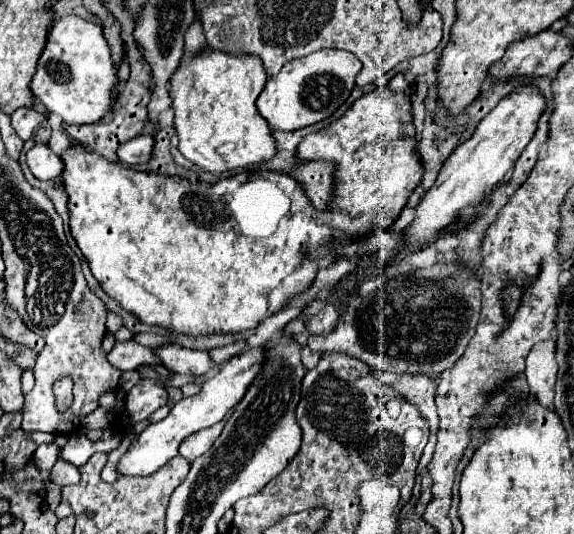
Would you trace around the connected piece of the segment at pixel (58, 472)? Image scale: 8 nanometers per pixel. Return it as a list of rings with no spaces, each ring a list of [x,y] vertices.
[[[61,458],[51,470],[52,481],[63,487],[70,484],[77,484],[80,481],[80,472],[69,462],[63,462]]]

